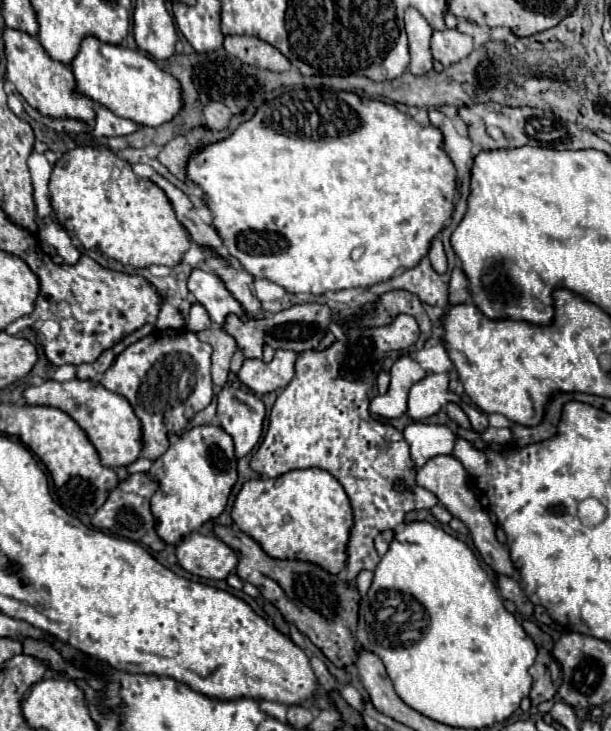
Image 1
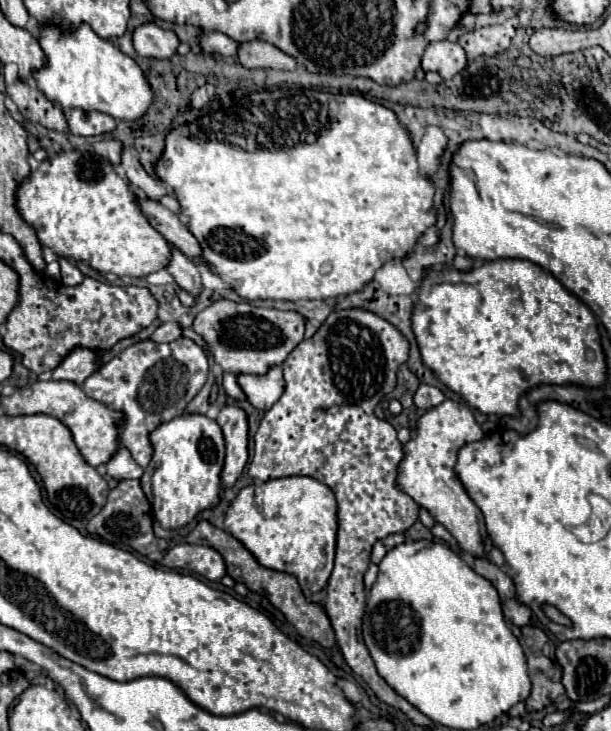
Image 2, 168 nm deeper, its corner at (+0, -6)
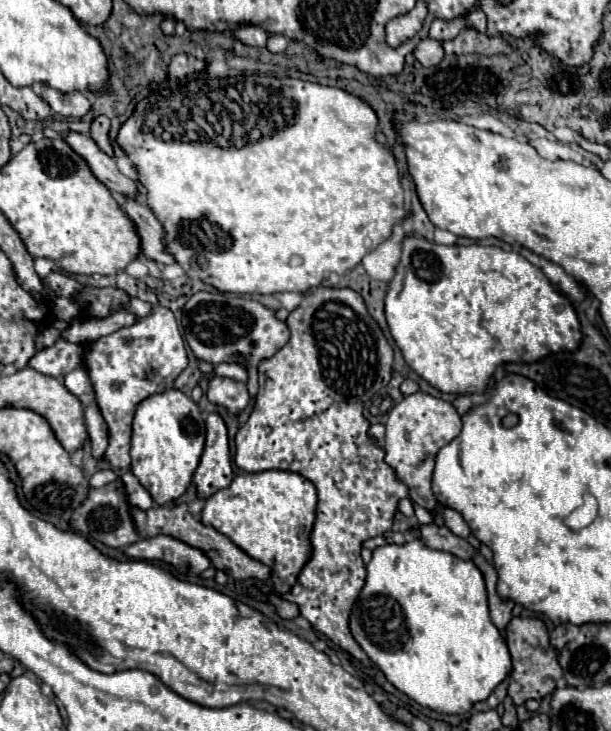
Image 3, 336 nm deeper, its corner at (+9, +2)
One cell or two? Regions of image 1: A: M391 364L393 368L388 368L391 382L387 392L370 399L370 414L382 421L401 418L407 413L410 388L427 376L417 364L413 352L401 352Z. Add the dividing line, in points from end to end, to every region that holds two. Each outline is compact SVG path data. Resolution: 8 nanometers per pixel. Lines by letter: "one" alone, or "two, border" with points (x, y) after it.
A: one

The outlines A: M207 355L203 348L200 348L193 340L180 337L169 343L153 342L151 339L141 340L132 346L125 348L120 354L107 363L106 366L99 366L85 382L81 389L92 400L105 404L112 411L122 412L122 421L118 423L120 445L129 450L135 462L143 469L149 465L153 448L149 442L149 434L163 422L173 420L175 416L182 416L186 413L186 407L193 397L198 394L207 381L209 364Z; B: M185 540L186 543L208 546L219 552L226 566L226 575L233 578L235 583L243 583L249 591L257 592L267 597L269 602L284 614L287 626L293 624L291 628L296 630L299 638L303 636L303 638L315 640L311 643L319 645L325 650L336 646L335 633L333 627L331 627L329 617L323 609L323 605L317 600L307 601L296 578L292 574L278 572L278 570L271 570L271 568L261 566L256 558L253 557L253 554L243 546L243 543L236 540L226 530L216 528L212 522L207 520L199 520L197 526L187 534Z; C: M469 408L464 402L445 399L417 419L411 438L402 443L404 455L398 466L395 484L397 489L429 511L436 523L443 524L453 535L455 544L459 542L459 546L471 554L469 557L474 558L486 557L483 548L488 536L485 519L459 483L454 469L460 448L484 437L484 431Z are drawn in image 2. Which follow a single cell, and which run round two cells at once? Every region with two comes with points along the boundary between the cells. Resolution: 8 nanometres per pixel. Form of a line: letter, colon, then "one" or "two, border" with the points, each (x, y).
A: one
B: one
C: one

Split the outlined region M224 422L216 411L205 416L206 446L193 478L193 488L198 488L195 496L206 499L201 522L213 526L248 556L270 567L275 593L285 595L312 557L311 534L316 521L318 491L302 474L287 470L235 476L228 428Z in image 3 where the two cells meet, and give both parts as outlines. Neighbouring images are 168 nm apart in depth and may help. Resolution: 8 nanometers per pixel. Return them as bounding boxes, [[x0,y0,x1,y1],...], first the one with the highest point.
[[193,411,235,499],[201,470,317,595]]

